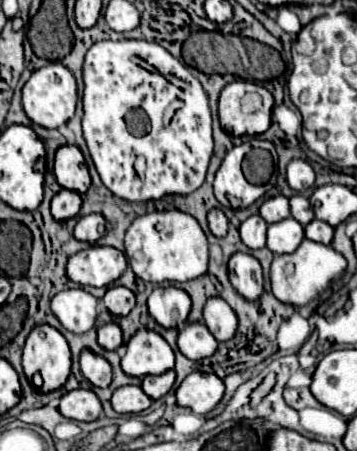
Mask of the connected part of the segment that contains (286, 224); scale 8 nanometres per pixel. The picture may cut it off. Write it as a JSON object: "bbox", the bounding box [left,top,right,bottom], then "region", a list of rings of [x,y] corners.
{"bbox":[266,216,304,254],"region":[[[292,216],[270,224],[266,234],[266,246],[274,254],[292,254],[304,238],[304,228],[300,222],[296,222]]]}

